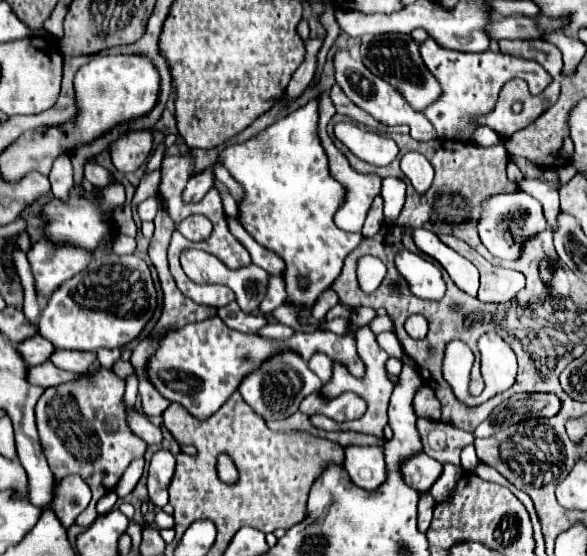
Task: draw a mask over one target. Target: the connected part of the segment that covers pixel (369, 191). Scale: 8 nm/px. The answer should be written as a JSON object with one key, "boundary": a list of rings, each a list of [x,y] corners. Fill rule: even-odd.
{"boundary":[[[320,92],[320,94],[318,94],[318,138],[320,138],[320,144],[322,144],[324,152],[326,152],[326,156],[328,156],[330,176],[336,178],[336,182],[340,182],[342,188],[346,190],[346,194],[344,194],[344,204],[336,210],[334,222],[336,222],[336,226],[340,226],[340,228],[346,230],[346,232],[360,232],[360,230],[362,230],[362,224],[364,224],[364,218],[366,218],[366,212],[368,212],[374,196],[380,194],[380,176],[354,172],[354,170],[350,168],[348,160],[344,158],[344,154],[340,154],[338,148],[332,144],[330,136],[326,134],[326,124],[328,124],[328,120],[334,116],[334,112],[336,112],[336,110],[334,110],[334,104],[332,104],[328,92]]]}

